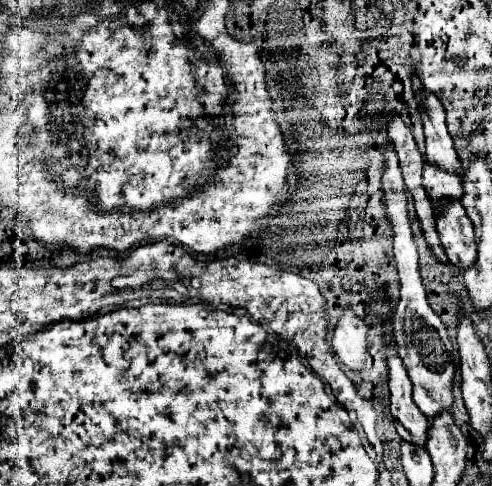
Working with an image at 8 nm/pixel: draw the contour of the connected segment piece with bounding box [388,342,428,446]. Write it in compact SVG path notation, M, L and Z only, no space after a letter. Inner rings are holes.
M390 342L388 366L390 366L390 412L396 430L402 436L402 440L424 446L428 442L428 420L412 400L412 382L402 366L402 360L396 356L394 342Z

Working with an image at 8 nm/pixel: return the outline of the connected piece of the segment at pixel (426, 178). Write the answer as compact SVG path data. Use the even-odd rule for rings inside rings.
M424 166L422 184L424 184L424 188L428 192L428 198L432 200L434 208L436 208L436 200L440 196L448 196L448 200L460 200L460 196L464 194L460 176L444 172L436 166Z

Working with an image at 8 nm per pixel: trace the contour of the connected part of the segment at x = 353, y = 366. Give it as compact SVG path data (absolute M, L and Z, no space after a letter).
M344 310L344 316L340 316L340 322L332 332L332 348L336 356L354 372L360 372L364 368L368 356L366 334L366 324L350 310Z

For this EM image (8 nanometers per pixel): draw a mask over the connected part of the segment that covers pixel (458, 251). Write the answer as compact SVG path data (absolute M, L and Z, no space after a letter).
M446 202L436 216L436 226L448 260L464 272L468 264L476 262L476 234L462 204Z

